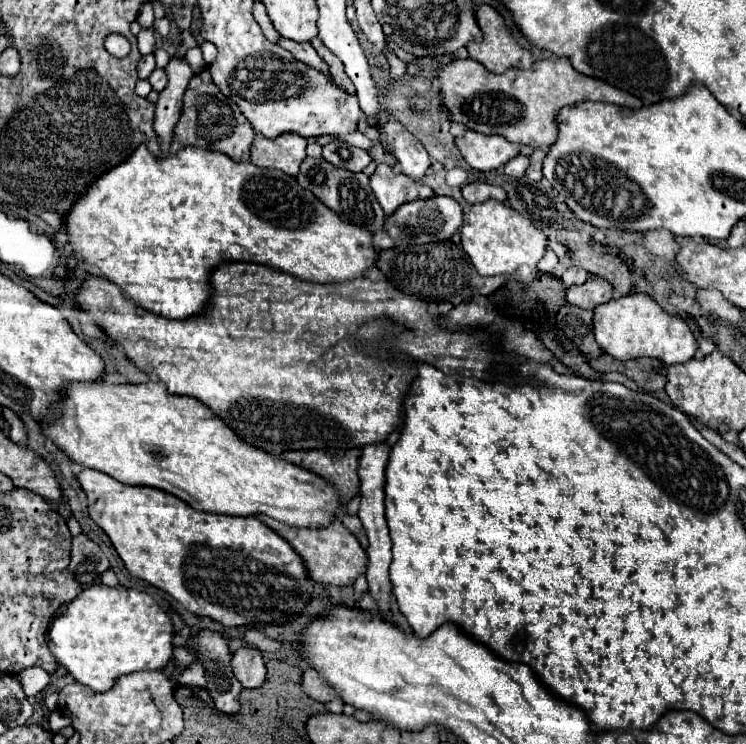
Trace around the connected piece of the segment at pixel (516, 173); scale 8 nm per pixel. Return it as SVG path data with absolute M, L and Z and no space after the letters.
M517 155L515 159L511 159L507 165L505 165L505 173L511 175L511 177L523 177L525 171L529 167L529 157L523 157L523 155Z

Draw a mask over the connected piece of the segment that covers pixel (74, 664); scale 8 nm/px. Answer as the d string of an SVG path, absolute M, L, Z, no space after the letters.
M91 585L53 619L49 651L77 683L93 691L107 691L121 675L163 669L171 659L171 637L173 625L151 595L125 587Z

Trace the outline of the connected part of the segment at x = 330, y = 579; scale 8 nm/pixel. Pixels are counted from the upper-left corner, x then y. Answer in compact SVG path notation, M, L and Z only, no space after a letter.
M255 515L255 517L259 521L263 521L267 527L271 527L277 535L287 539L287 543L303 559L303 565L305 565L309 577L313 577L319 583L351 585L351 583L355 583L357 575L365 571L367 553L359 545L359 541L355 539L355 535L339 519L335 519L327 527L315 527L315 529L313 527L303 527L303 529L299 529L299 527L289 527L289 525L283 525L283 523L275 521L275 519L269 519L267 515Z

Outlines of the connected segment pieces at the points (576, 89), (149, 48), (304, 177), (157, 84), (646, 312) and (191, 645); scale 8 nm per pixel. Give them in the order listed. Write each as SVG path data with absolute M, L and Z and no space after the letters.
M567 57L549 61L537 61L531 69L511 67L501 75L487 71L475 59L453 59L449 65L437 69L437 77L441 79L441 93L445 99L445 107L453 121L465 123L467 129L477 133L501 135L519 145L531 145L533 149L551 149L557 141L559 123L557 115L565 105L575 105L583 101L603 101L615 103L619 107L639 109L643 103L625 91L619 91L599 79L587 77L571 65Z
M153 27L141 29L139 35L137 35L137 41L139 41L139 51L141 51L141 55L153 53L153 49L155 49L155 29L153 29Z
M307 157L301 163L301 171L297 175L297 183L303 189L309 189L321 203L325 203L333 213L337 213L343 221L363 227L369 233L377 233L383 229L385 225L385 213L381 209L381 205L377 203L371 187L369 187L369 177L365 177L363 173L351 173L345 171L341 167L333 167L329 161L321 159L311 159Z
M155 69L155 71L149 75L149 83L153 85L153 89L163 91L163 87L167 85L167 75L165 75L165 69Z
M645 293L611 299L609 303L601 303L599 307L595 307L593 313L595 313L593 315L595 341L599 343L603 353L609 353L619 361L635 357L653 357L667 365L675 365L685 363L695 355L697 343L687 323L681 317L673 317L667 311L663 311Z
M201 629L187 639L185 647L195 655L195 663L205 667L207 691L211 693L215 707L221 713L237 713L243 687L231 671L231 649L227 639L221 633Z

